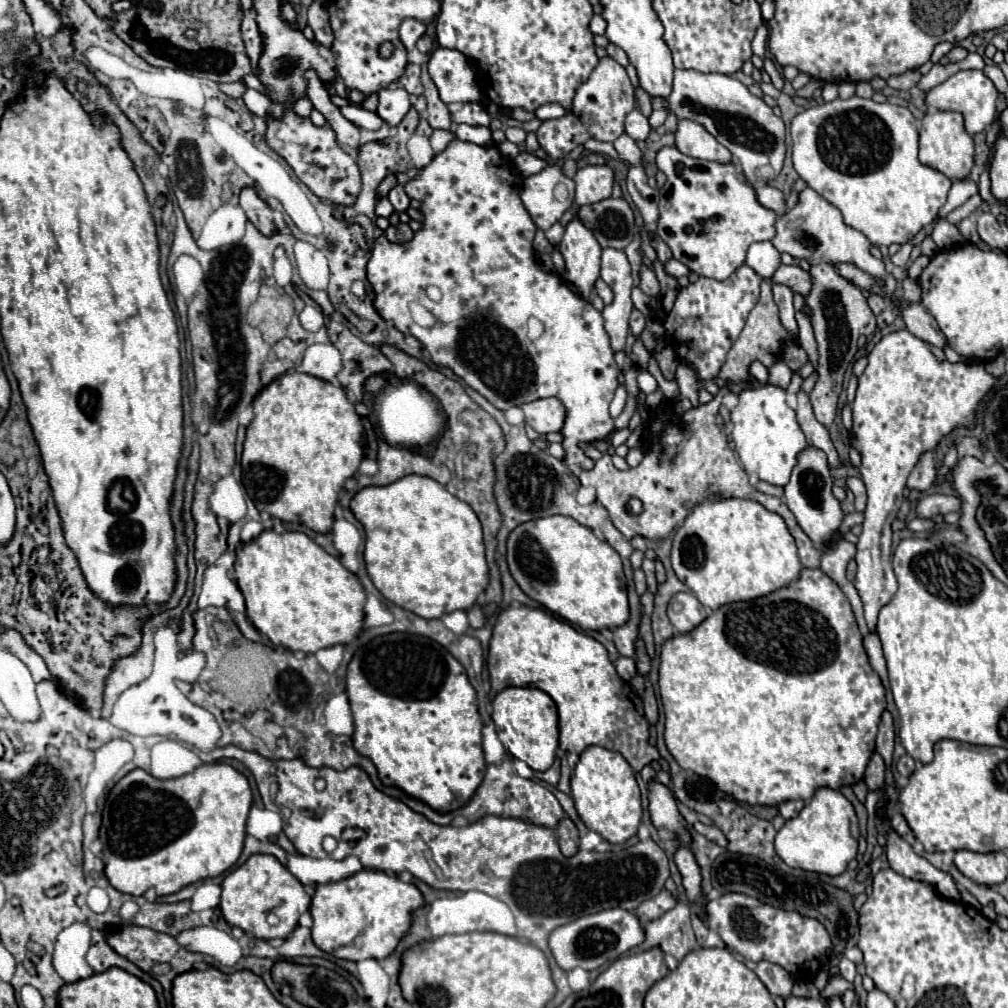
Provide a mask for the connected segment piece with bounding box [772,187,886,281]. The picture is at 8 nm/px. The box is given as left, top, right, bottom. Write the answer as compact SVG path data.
M806 187L799 194L797 205L790 210L792 219L778 219L776 223L776 235L772 239L772 245L780 253L790 253L794 259L806 259L810 265L836 265L836 263L852 263L876 281L880 281L886 273L884 261L872 257L870 253L870 241L856 229L844 225L842 213L832 207L828 201L824 201L816 191Z

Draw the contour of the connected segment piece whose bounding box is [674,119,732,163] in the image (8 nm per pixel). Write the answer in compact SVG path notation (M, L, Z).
M680 119L676 129L676 149L684 155L706 159L706 161L732 161L732 153L724 149L700 123Z

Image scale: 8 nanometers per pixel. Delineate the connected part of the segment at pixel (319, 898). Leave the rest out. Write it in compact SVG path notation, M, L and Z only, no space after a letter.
M362 869L340 881L332 881L316 887L316 893L312 897L312 919L314 919L312 939L318 949L340 959L348 959L348 961L362 961L370 957L384 959L396 949L400 937L410 927L410 913L418 907L422 907L422 895L412 883L404 883L398 877L392 877L384 871Z

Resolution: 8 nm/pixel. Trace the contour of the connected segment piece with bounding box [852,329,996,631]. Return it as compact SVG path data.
M904 331L890 333L882 337L882 341L868 353L868 365L860 377L856 401L852 405L854 413L854 443L862 455L860 465L860 477L868 491L868 505L864 511L864 523L862 523L862 535L858 537L856 545L856 563L858 563L858 575L856 575L856 589L860 593L860 599L864 603L864 615L868 629L876 629L876 617L884 603L890 601L890 597L896 591L896 577L892 571L890 553L892 553L892 521L896 519L898 507L904 499L904 487L906 479L916 465L920 453L926 449L934 449L946 433L950 433L958 425L972 427L974 425L974 409L978 407L978 401L992 389L994 377L984 371L984 365L978 361L962 361L962 363L940 363L928 349L924 341L920 341L916 335Z

